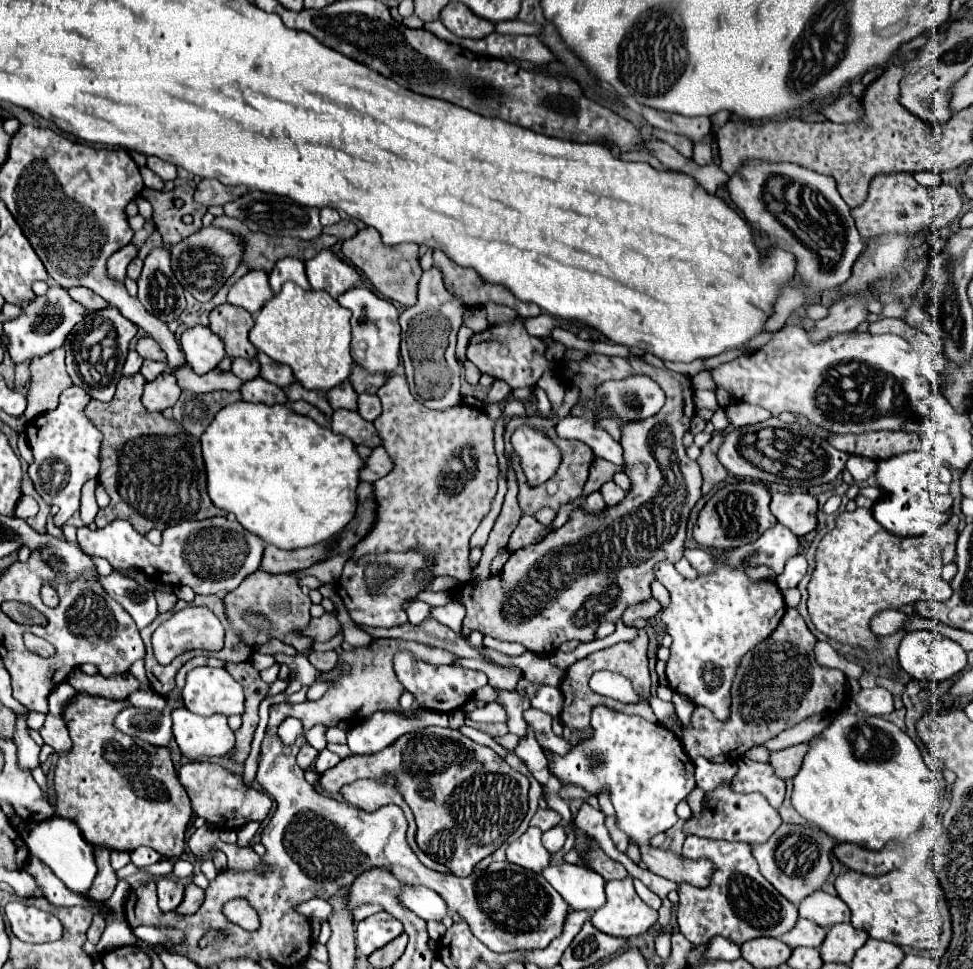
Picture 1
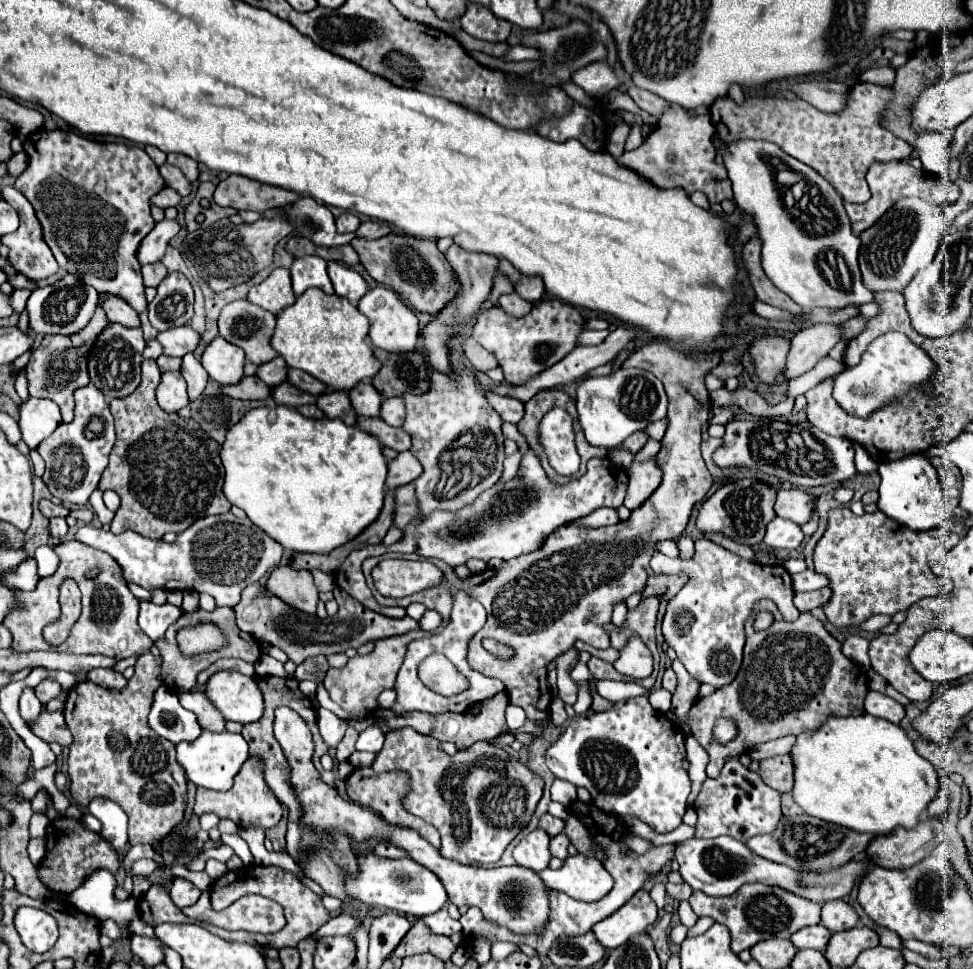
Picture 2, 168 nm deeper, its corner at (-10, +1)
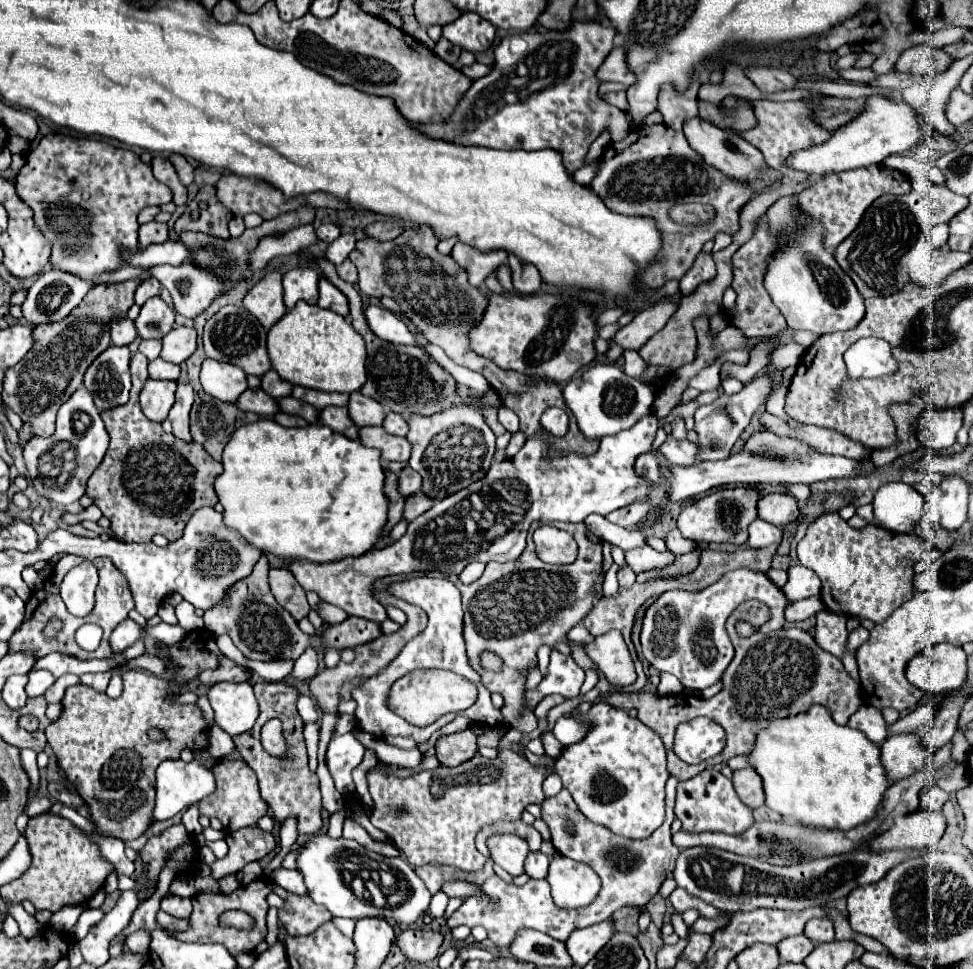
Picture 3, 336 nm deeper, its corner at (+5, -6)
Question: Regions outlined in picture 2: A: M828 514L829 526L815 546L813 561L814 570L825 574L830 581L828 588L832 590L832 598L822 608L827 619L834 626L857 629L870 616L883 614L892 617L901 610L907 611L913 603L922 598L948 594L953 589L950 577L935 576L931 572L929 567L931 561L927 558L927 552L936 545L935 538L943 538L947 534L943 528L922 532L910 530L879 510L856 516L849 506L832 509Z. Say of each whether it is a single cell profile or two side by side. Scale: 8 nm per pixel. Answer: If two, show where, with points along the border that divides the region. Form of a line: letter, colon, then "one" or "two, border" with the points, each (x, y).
A: one

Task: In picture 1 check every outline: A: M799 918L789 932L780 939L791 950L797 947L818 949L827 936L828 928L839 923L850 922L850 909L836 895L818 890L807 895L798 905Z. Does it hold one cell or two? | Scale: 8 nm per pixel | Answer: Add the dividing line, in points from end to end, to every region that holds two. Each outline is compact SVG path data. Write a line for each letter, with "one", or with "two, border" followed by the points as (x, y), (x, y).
A: two, border (799, 918), (808, 918), (827, 928)

